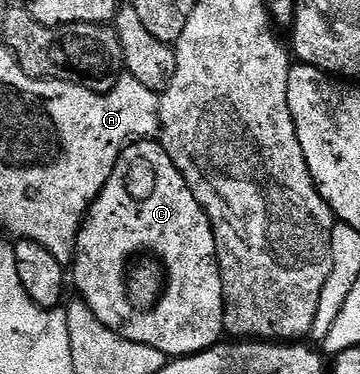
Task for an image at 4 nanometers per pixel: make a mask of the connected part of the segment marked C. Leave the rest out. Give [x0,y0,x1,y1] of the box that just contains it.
[75,140,223,356]

